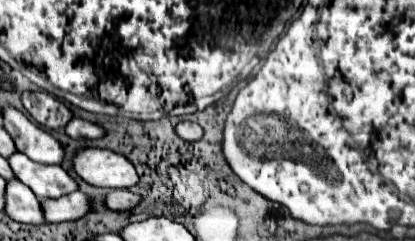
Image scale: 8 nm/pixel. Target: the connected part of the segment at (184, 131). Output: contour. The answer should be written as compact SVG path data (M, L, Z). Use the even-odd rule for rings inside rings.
M184 120L184 122L180 122L180 124L176 126L176 134L178 134L182 140L186 140L186 138L202 138L202 128L200 128L196 122Z

